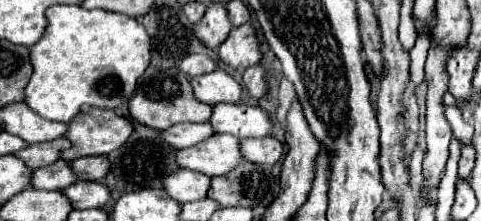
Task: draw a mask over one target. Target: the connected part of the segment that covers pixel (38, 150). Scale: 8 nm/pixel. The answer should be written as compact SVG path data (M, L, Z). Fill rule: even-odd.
M60 137L56 141L48 141L48 143L36 143L30 145L22 151L18 151L16 155L30 167L30 169L38 169L38 167L48 167L54 161L60 159L60 151L68 149L72 143L66 137Z

